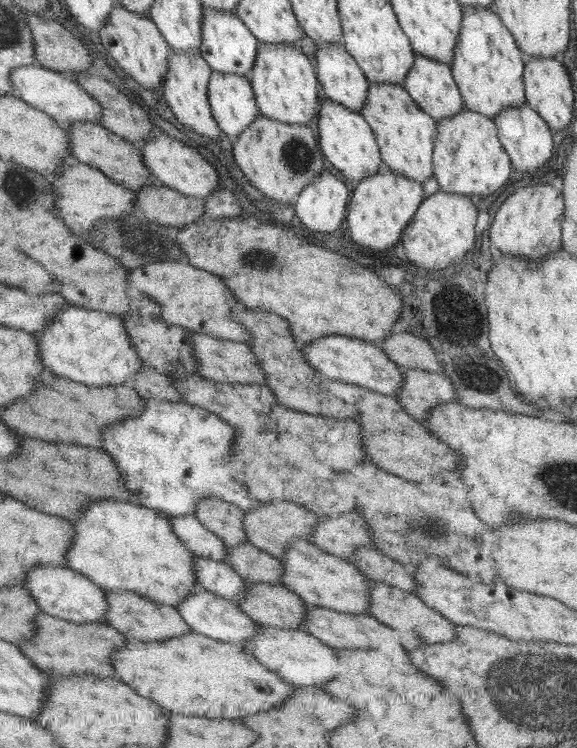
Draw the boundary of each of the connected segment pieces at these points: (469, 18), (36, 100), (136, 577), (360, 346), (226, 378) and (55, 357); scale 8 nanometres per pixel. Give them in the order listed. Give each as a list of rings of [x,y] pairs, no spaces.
[[[486,8],[463,10],[464,20],[460,38],[450,67],[464,97],[464,108],[494,118],[507,108],[520,106],[524,102],[523,54],[520,54],[517,42],[512,38],[513,33],[506,28],[494,10]]]
[[[38,64],[19,66],[10,75],[13,80],[14,95],[34,108],[41,109],[55,121],[68,127],[75,122],[100,124],[103,108],[94,97],[85,91],[70,75],[56,72]]]
[[[103,498],[93,500],[92,504],[85,506],[81,510],[81,516],[74,520],[74,524],[76,524],[75,535],[70,550],[65,556],[67,566],[74,572],[89,577],[90,581],[94,581],[105,592],[112,590],[138,592],[158,604],[168,604],[176,608],[191,592],[201,588],[194,570],[195,555],[186,548],[164,514],[135,501]]]
[[[329,335],[312,341],[310,345],[303,344],[302,347],[310,366],[328,379],[358,384],[359,387],[372,388],[390,396],[397,396],[402,388],[405,369],[390,360],[382,348],[374,343],[353,337]]]
[[[203,333],[190,334],[190,346],[197,360],[198,374],[218,382],[266,385],[265,372],[261,369],[252,345],[237,341],[222,341]]]
[[[66,302],[53,316],[53,322],[35,336],[46,370],[68,380],[90,386],[124,385],[144,367],[120,315]]]

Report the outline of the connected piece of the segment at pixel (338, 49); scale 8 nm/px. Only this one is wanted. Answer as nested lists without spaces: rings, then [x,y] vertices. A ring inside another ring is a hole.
[[[341,42],[318,44],[317,73],[327,98],[360,113],[368,100],[370,80]]]

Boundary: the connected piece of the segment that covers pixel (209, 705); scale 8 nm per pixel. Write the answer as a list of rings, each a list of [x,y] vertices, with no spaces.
[[[193,630],[170,640],[156,642],[130,640],[113,654],[113,665],[116,678],[124,681],[124,684],[128,684],[142,697],[155,701],[169,713],[181,715],[190,714],[190,716],[206,716],[208,719],[242,722],[244,717],[278,707],[284,700],[294,695],[294,685],[287,684],[277,672],[271,671],[250,652],[246,652],[236,644],[214,640],[213,637],[204,636]]]

